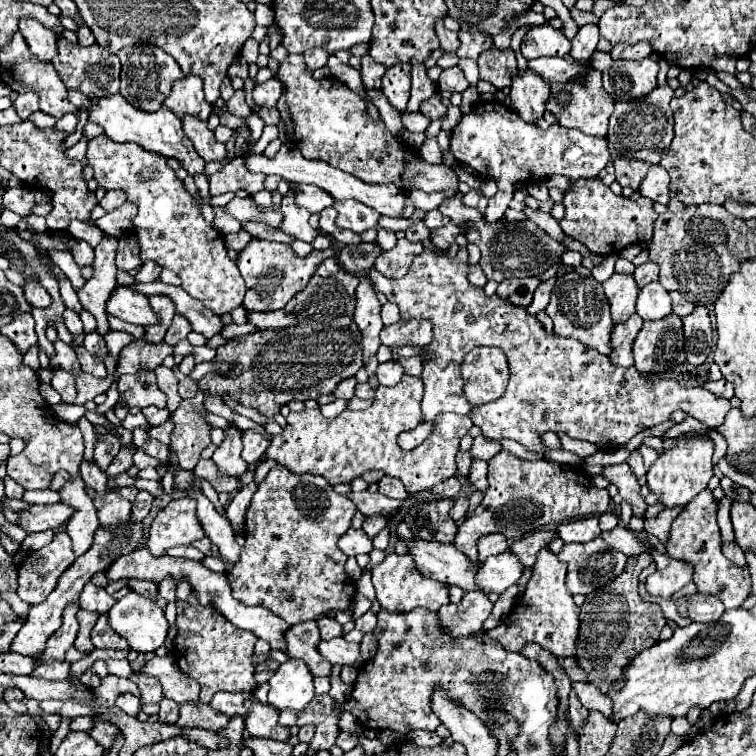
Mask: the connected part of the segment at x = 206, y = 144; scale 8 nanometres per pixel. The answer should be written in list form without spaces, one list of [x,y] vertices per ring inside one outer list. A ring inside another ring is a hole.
[[[183,118],[183,132],[185,136],[193,142],[195,150],[199,152],[199,156],[203,156],[207,162],[213,160],[225,160],[227,158],[227,150],[223,142],[217,142],[215,134],[207,128],[205,122],[199,122],[199,118]]]

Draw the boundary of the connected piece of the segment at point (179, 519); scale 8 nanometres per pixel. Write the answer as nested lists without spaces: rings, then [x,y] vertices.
[[[193,498],[171,500],[151,524],[151,536],[147,548],[153,556],[163,556],[165,550],[181,544],[193,544],[205,538],[203,526],[199,526]]]

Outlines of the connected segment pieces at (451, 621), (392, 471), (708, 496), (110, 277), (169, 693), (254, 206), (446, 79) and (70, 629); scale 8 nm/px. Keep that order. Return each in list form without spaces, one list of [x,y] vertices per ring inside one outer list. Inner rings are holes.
[[[465,592],[459,604],[447,604],[439,610],[439,620],[453,638],[473,636],[483,630],[483,620],[491,610],[493,604],[483,592]]]
[[[405,376],[391,388],[379,386],[375,392],[375,402],[363,412],[345,410],[335,420],[327,420],[319,412],[319,408],[289,412],[287,426],[283,426],[283,432],[271,440],[271,446],[267,448],[267,454],[263,458],[273,458],[295,474],[323,474],[331,486],[351,482],[365,470],[383,470],[387,476],[401,480],[407,492],[429,490],[437,482],[443,482],[457,474],[456,455],[460,441],[469,432],[473,422],[469,416],[440,414],[435,420],[433,432],[422,444],[410,451],[401,450],[397,444],[397,436],[401,432],[413,430],[413,426],[423,420],[421,398],[421,378]]]
[[[711,490],[699,492],[695,500],[691,500],[691,504],[687,504],[685,510],[673,520],[665,550],[671,558],[693,564],[693,582],[697,584],[699,592],[717,596],[725,604],[725,608],[739,608],[751,594],[751,576],[747,568],[733,564],[721,554],[721,538],[715,514],[717,500],[713,498]]]
[[[103,238],[95,248],[95,262],[93,262],[93,278],[77,292],[85,310],[89,310],[97,318],[97,332],[103,336],[109,330],[105,302],[111,290],[117,286],[117,268],[115,268],[115,252],[117,252],[117,238]]]
[[[163,656],[163,658],[153,658],[145,666],[145,674],[155,676],[163,684],[163,696],[175,700],[177,704],[185,702],[199,702],[199,684],[183,674],[175,662],[171,662],[173,656]]]
[[[233,198],[225,210],[235,216],[241,224],[245,222],[261,222],[267,224],[271,228],[279,230],[279,222],[283,222],[283,212],[281,210],[271,210],[271,208],[263,208],[259,206],[253,198]]]
[[[459,66],[443,70],[437,82],[439,82],[439,90],[447,90],[447,92],[463,92],[469,86],[469,82],[465,80],[463,70]]]
[[[71,602],[71,606],[67,606],[67,610],[63,610],[61,628],[47,640],[47,648],[45,648],[43,656],[39,660],[35,658],[35,662],[45,664],[49,660],[59,660],[59,662],[65,660],[65,652],[67,652],[69,646],[73,646],[77,630],[79,630],[79,624],[77,624],[79,608],[81,608],[79,602]]]

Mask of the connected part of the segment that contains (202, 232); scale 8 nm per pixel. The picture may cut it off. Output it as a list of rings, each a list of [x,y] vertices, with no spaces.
[[[107,136],[89,140],[87,164],[93,166],[99,186],[105,190],[121,188],[129,200],[139,204],[139,214],[133,220],[133,234],[141,244],[141,260],[155,260],[161,268],[173,270],[183,280],[183,290],[201,300],[211,312],[225,314],[241,306],[245,282],[235,262],[227,256],[223,234],[217,232],[199,212],[197,200],[183,188],[175,172],[165,164],[167,158],[147,152],[141,146],[127,142],[115,144]]]

